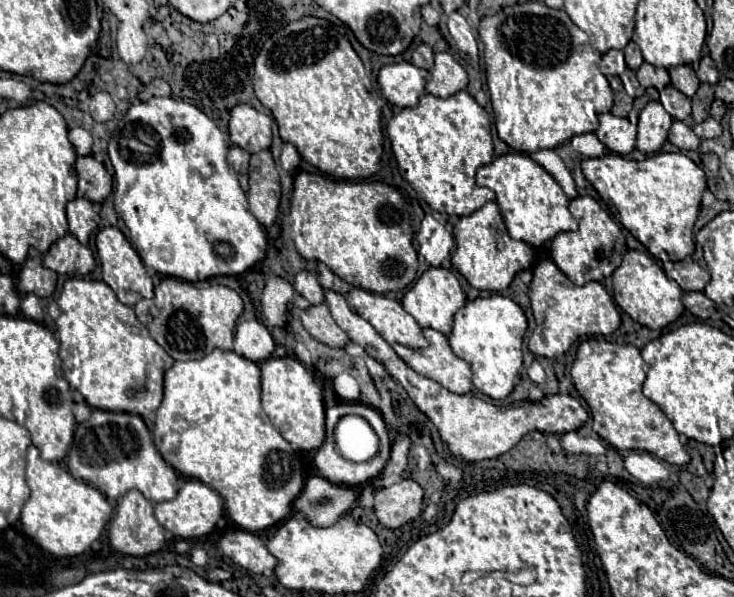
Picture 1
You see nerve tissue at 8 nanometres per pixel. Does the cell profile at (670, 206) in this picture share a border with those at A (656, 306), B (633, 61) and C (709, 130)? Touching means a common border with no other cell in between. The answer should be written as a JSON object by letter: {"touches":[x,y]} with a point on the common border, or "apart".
{"A":{"touches":[654,257]},"B":"apart","C":"apart"}

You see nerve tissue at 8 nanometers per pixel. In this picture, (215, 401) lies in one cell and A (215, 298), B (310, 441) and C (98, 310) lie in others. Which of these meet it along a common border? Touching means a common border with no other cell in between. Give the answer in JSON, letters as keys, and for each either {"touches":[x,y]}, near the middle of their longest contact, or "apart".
{"A":{"touches":[204,355]},"B":{"touches":[268,416]},"C":{"touches":[163,387]}}

